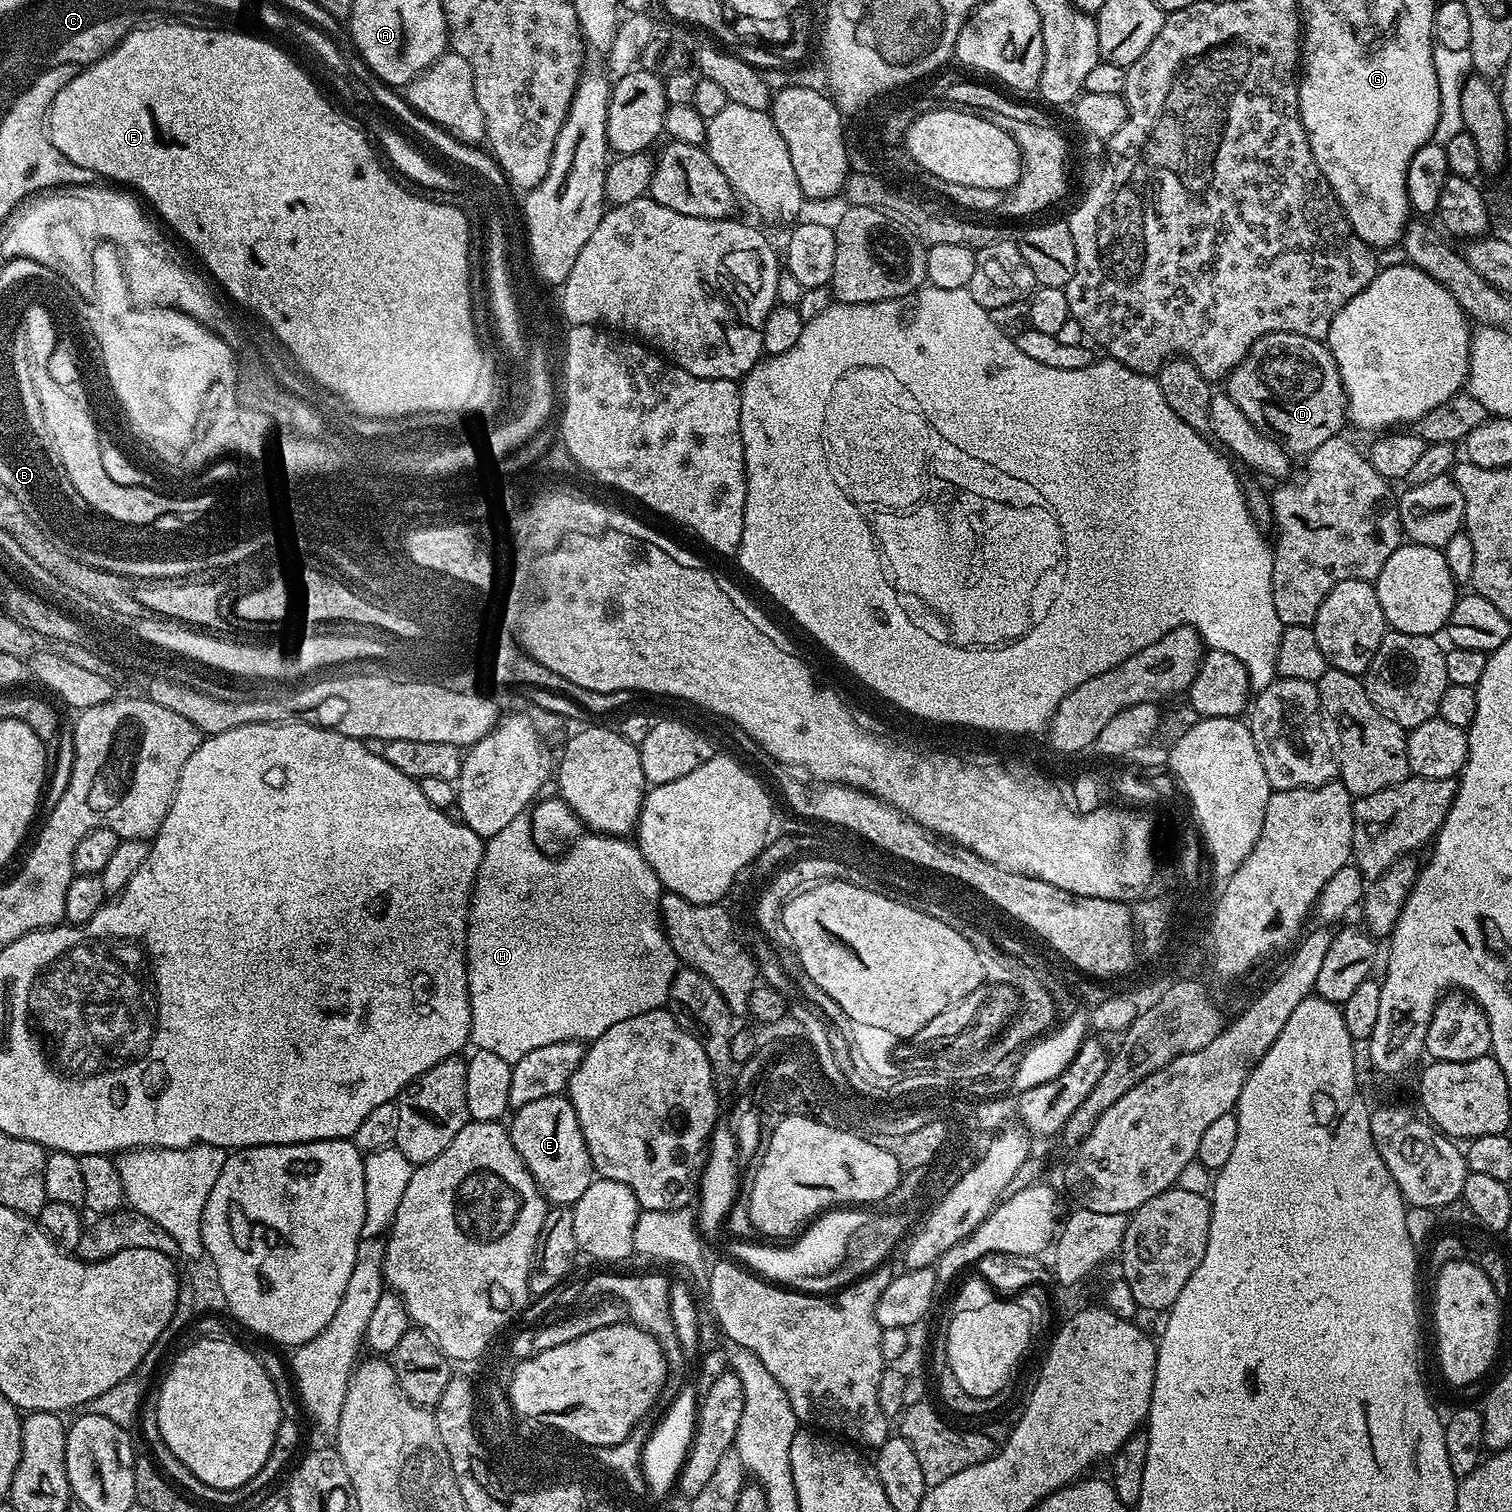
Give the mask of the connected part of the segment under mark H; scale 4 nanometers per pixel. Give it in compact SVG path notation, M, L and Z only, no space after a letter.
M523 814L499 830L498 834L488 838L484 846L482 862L478 866L476 881L472 887L472 902L468 905L466 950L468 951L468 997L472 1011L471 1043L477 1049L488 1050L504 1060L514 1062L530 1054L530 1050L539 1050L541 1046L551 1046L554 1042L597 1040L617 1022L626 1022L626 1018L638 1018L638 1014L664 1008L669 1003L672 980L678 971L678 961L676 952L670 946L658 919L661 895L662 885L654 874L650 862L646 862L639 847L631 839L622 836L584 834L573 841L563 854L548 855L536 844L533 821Z

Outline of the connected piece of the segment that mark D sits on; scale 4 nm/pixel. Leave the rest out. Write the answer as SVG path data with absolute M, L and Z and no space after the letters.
M1271 332L1270 334L1266 334L1262 338L1258 338L1254 341L1247 356L1244 357L1244 361L1242 361L1233 372L1228 373L1226 377L1226 385L1227 384L1226 395L1234 402L1234 406L1238 406L1238 410L1242 410L1242 414L1246 414L1246 418L1250 418L1250 422L1254 427L1268 434L1272 434L1272 431L1276 431L1277 434L1275 433L1275 435L1278 437L1279 443L1283 445L1293 457L1307 457L1308 453L1318 450L1318 446L1322 446L1322 442L1326 442L1326 438L1334 438L1335 436L1341 435L1342 429L1340 429L1340 427L1346 424L1348 399L1344 393L1342 378L1338 374L1338 366L1334 362L1332 351L1330 351L1324 340L1306 338L1302 334L1294 334L1293 332Z

